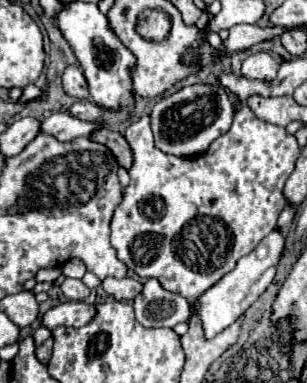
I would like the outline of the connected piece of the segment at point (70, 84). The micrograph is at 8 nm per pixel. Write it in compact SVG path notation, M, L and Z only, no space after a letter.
M67 66L63 72L63 88L73 98L89 98L87 80L83 76L83 70L79 66Z

